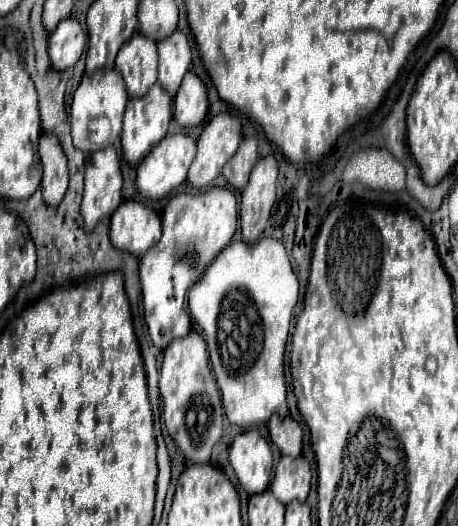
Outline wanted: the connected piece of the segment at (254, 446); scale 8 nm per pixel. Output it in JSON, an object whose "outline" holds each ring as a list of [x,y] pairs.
{"outline":[[[258,431],[238,435],[230,447],[230,465],[240,485],[252,495],[270,487],[272,451],[268,441]]]}

